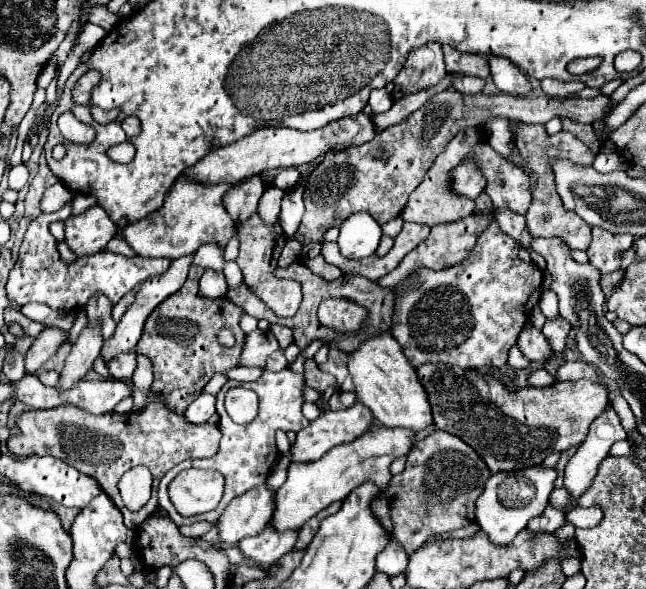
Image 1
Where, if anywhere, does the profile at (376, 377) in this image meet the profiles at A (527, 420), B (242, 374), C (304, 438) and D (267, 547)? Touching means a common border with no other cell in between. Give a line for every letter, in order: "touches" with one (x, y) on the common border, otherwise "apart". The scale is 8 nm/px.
A: touches (427, 394)
B: apart
C: touches (368, 408)
D: apart

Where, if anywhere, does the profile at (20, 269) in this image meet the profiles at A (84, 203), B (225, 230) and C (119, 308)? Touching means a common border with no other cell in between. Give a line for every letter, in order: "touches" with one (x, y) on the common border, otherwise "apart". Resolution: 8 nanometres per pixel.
A: touches (71, 206)
B: touches (153, 257)
C: touches (123, 296)

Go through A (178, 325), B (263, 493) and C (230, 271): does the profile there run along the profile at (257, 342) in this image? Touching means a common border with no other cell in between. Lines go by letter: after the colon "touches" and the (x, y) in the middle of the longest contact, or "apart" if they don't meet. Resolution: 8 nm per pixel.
A: touches (242, 349)
B: apart
C: apart

